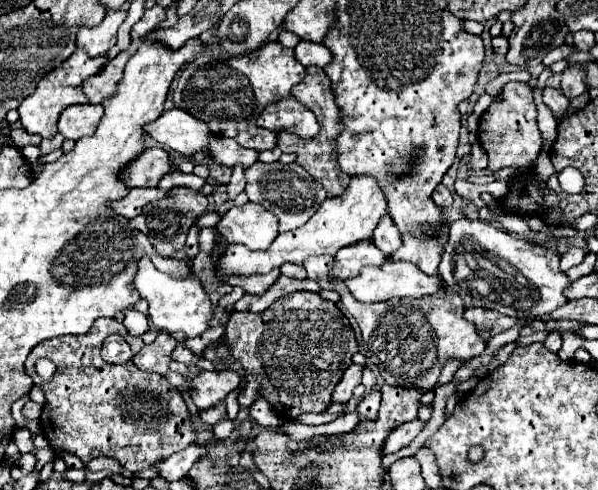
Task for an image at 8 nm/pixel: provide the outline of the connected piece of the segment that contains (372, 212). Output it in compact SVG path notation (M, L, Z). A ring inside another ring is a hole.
M355 175L349 187L341 193L341 197L325 199L305 225L293 231L279 233L269 249L251 251L245 245L237 245L237 243L227 245L211 269L213 277L217 279L217 283L225 283L227 277L249 277L257 273L269 273L271 269L281 267L283 263L295 263L303 267L303 261L311 255L335 255L339 249L347 245L355 245L363 239L369 239L379 219L385 213L387 213L387 201L377 181L373 181L373 177L369 175Z

